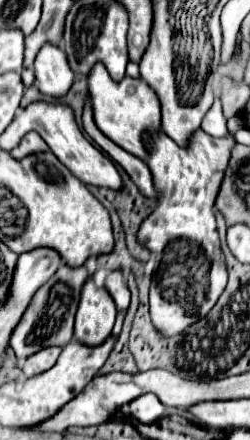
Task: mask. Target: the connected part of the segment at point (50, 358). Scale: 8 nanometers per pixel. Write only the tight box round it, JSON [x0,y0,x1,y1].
[23,347,61,377]

